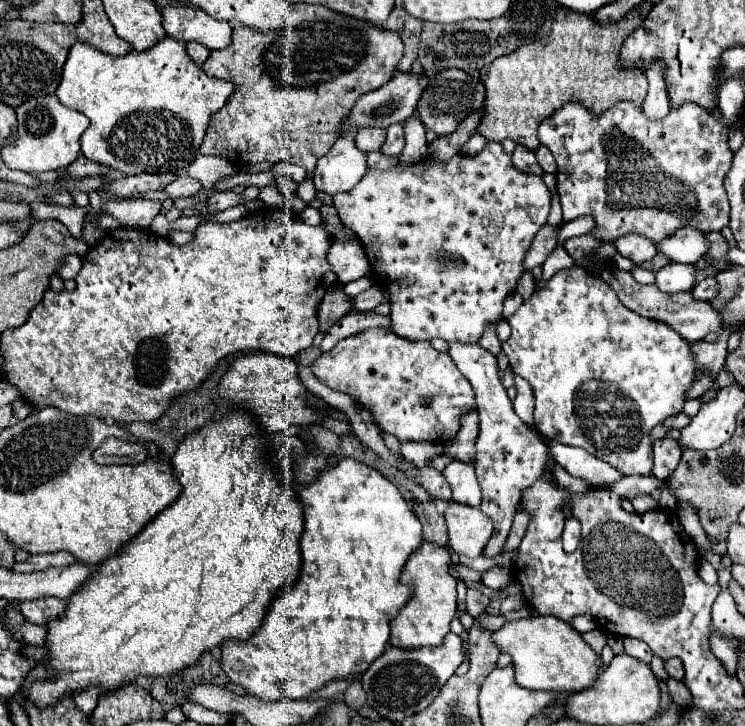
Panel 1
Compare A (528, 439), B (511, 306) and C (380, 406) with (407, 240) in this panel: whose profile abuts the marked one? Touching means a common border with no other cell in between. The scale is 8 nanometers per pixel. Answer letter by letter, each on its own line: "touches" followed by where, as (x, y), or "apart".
A: touches (456, 341)
B: touches (504, 301)
C: touches (406, 338)

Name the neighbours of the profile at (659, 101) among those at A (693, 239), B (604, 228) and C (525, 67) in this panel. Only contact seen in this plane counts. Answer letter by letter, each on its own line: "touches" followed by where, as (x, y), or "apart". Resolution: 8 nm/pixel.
A: apart
B: touches (653, 119)
C: touches (647, 87)

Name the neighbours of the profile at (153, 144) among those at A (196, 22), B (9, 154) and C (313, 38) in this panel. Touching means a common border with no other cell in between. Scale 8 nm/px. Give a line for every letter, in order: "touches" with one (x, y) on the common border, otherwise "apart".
A: touches (176, 39)
B: touches (82, 114)
C: touches (220, 107)

